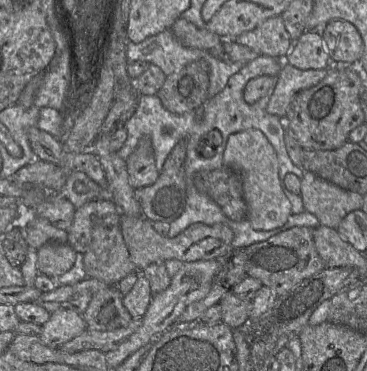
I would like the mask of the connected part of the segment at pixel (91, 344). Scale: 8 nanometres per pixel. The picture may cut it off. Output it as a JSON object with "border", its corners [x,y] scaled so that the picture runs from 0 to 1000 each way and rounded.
{"border":[[[387,857],[360,860],[341,879],[302,892],[267,892],[234,884],[232,892],[163,933],[163,943],[204,951],[229,943],[270,943],[292,951],[313,941],[324,927],[368,898],[387,876]]]}

